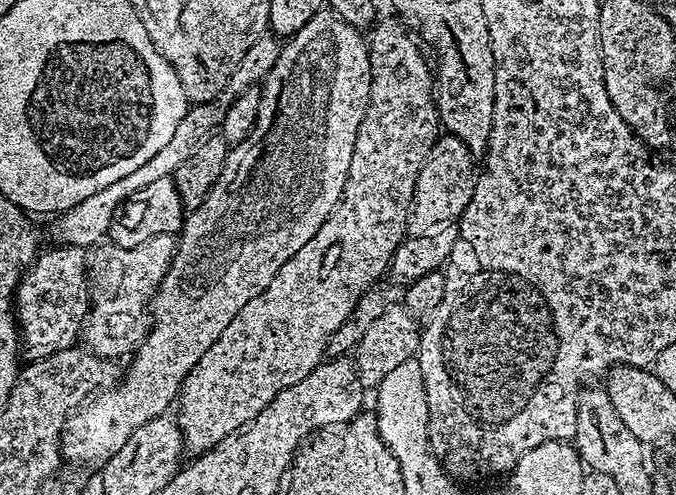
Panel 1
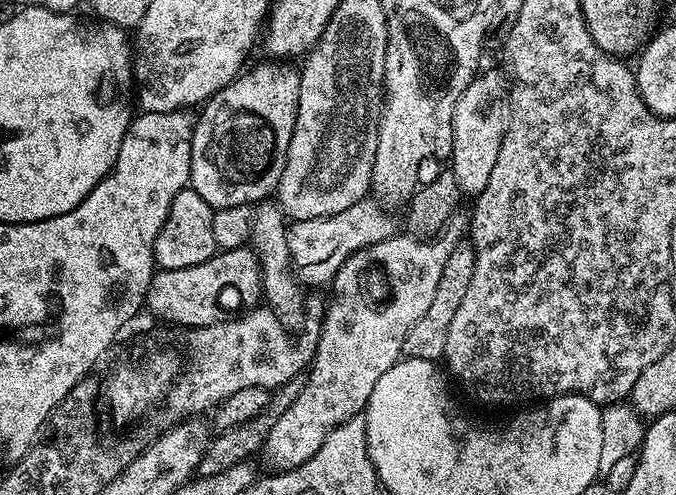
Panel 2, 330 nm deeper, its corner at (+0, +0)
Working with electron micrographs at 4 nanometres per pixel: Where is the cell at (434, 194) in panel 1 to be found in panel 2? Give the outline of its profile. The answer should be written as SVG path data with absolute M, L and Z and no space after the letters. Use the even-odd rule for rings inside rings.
M481 71L470 82L470 86L462 90L462 98L458 98L458 106L454 106L450 171L465 197L475 198L482 190L486 190L486 182L490 182L490 174L494 171L494 161L498 159L498 150L502 146L506 129L508 129L508 88L505 77L501 73L499 76L496 72Z

